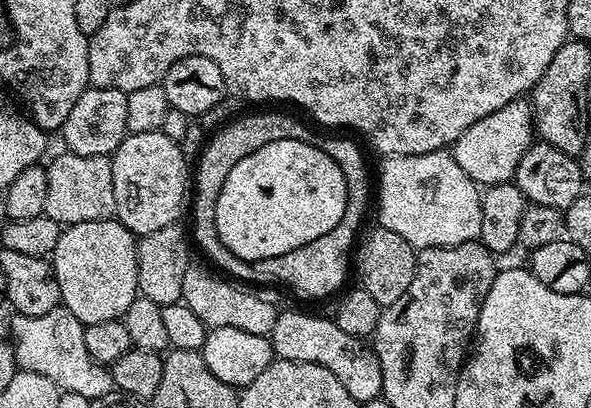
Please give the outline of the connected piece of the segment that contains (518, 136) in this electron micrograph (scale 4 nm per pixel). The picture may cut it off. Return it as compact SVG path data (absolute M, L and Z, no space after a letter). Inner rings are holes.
M516 100L505 104L505 108L497 108L497 112L489 112L489 116L485 116L485 120L477 120L473 128L465 128L454 144L453 153L461 172L486 188L514 179L517 164L521 164L521 156L525 156L535 137L530 101Z

